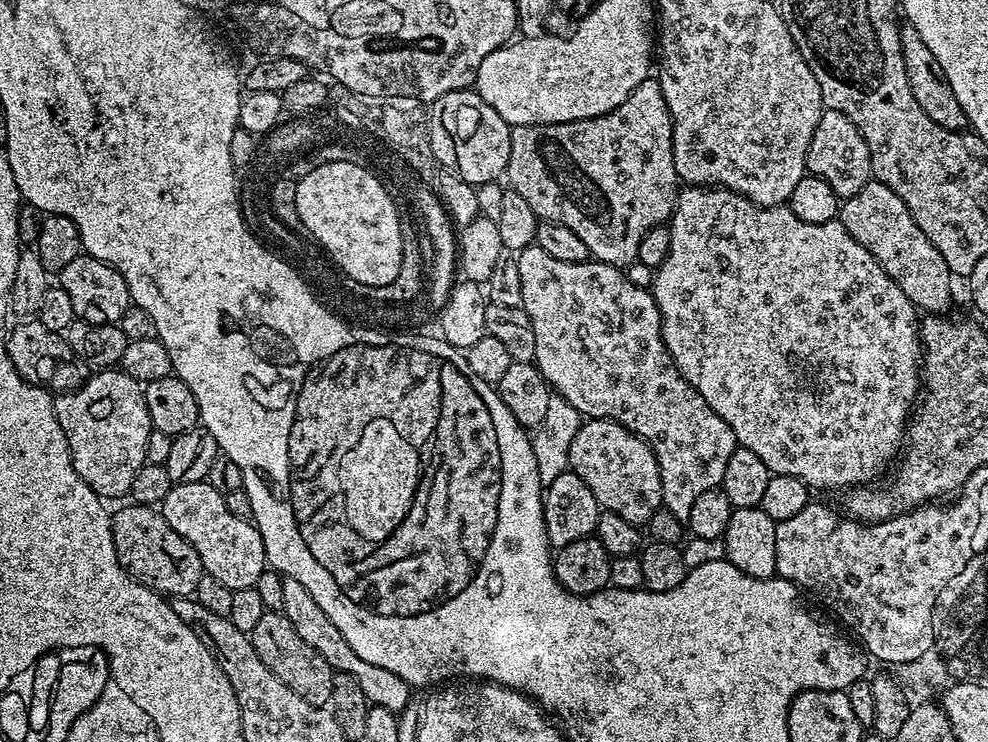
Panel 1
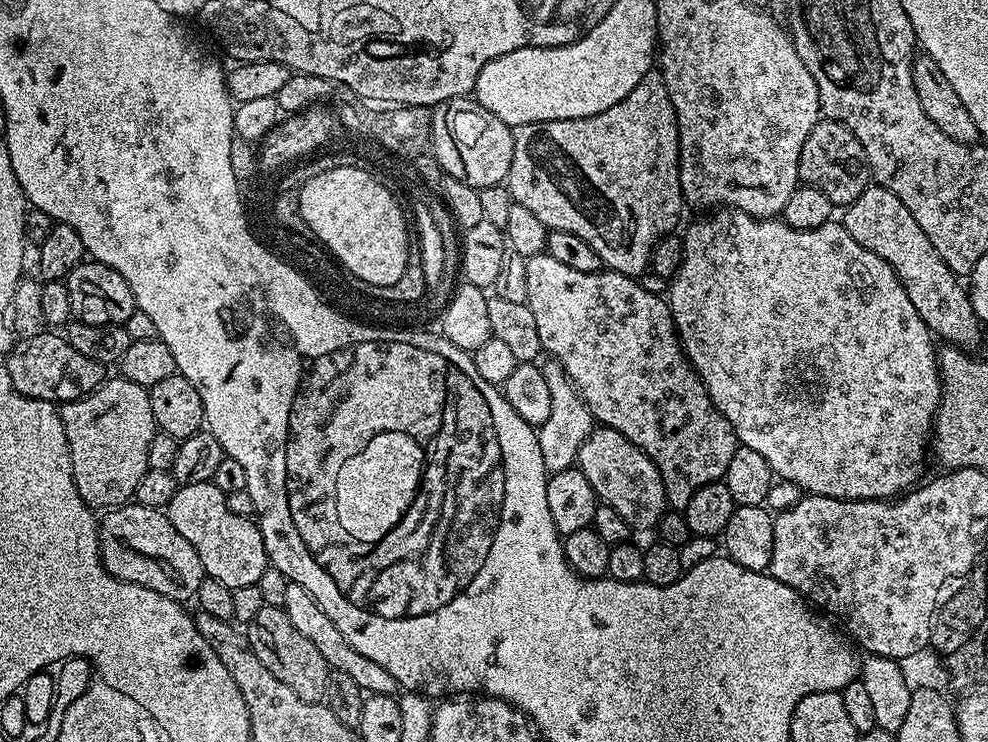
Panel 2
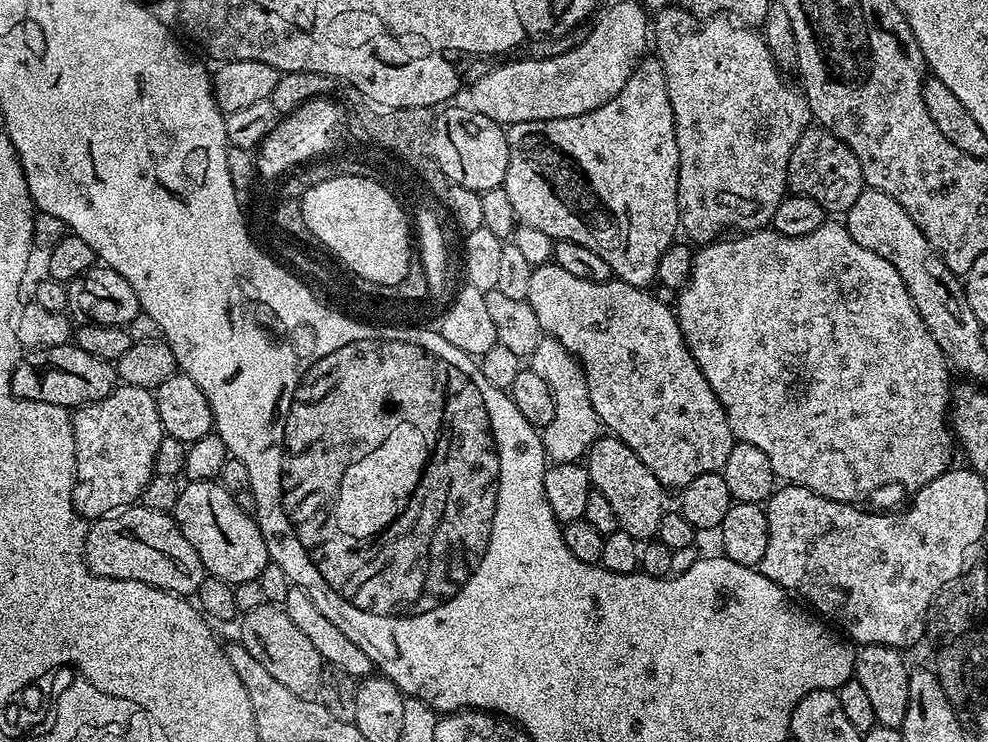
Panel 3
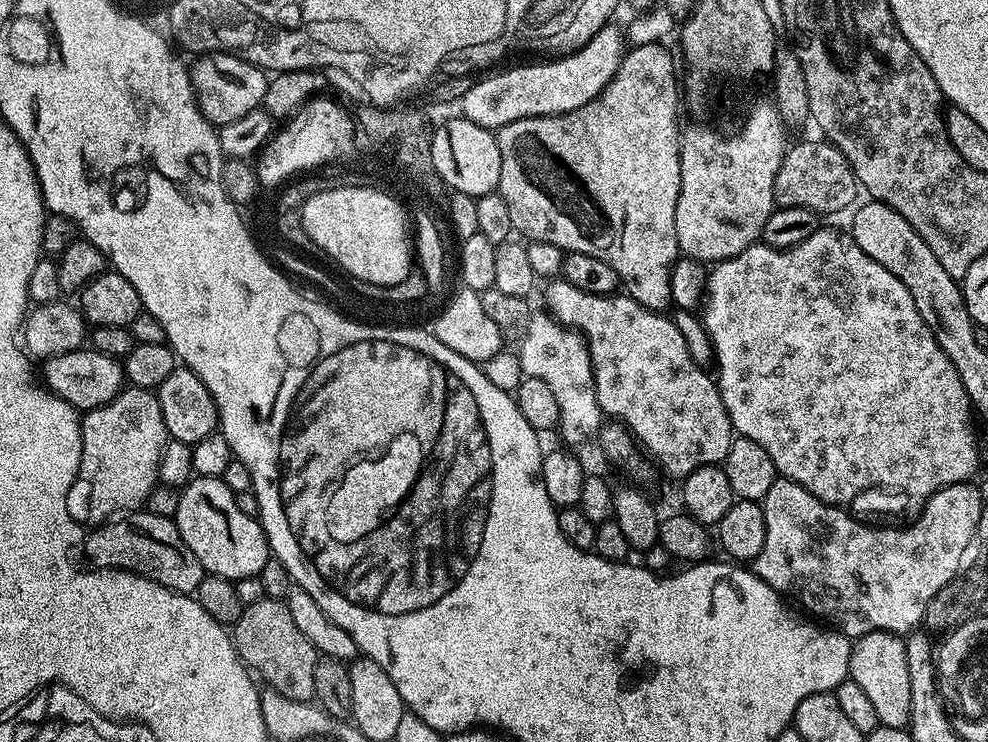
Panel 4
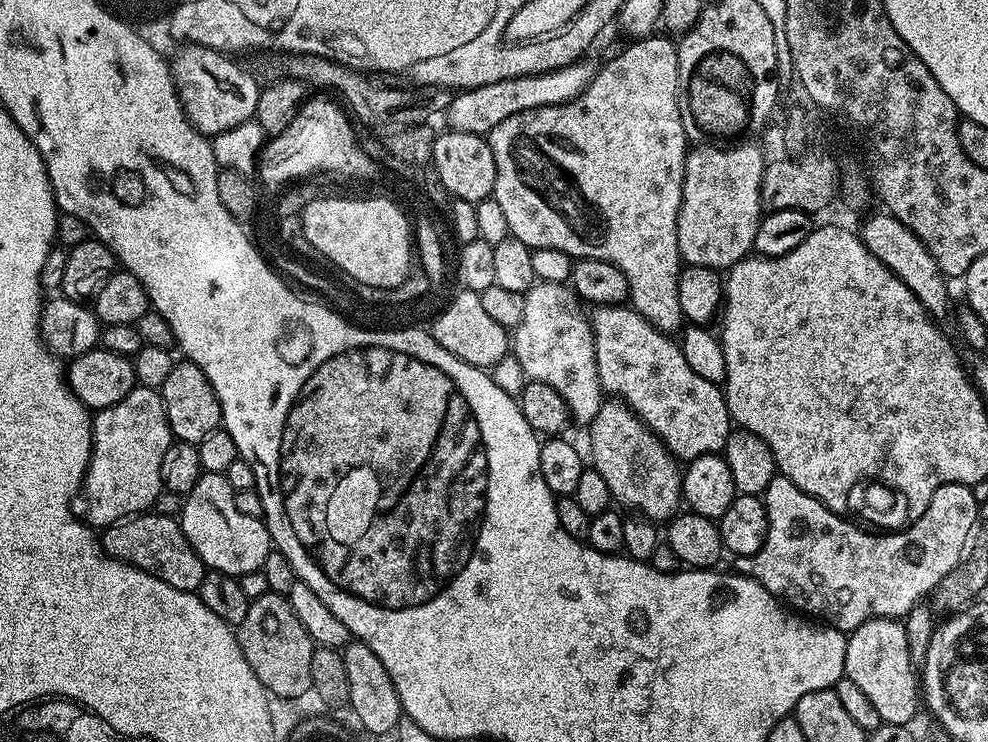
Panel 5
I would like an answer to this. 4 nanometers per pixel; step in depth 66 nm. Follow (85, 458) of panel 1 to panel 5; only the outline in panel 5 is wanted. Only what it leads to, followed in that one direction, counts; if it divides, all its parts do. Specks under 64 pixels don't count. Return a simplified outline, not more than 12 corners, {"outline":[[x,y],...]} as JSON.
{"outline":[[155,388],[92,418],[84,516],[147,513],[173,442]]}

